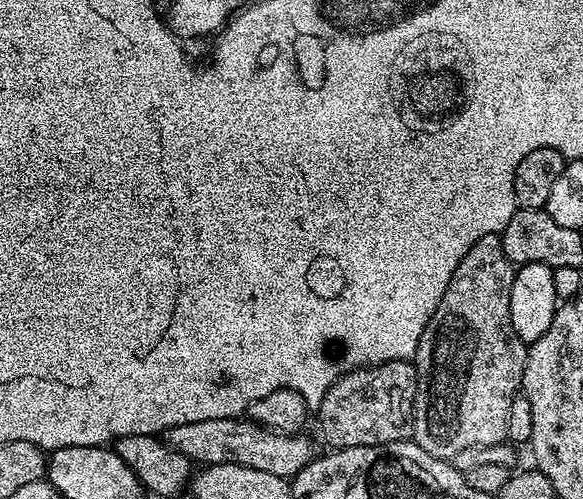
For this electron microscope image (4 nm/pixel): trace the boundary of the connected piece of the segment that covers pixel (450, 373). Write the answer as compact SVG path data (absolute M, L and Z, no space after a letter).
M499 235L478 238L478 242L474 242L474 246L470 246L466 258L462 258L462 262L458 262L458 270L454 270L454 274L450 278L450 286L446 286L446 294L442 294L442 302L438 302L438 310L434 310L430 322L426 322L426 330L422 330L422 338L418 342L418 350L414 357L416 410L412 421L412 436L416 444L422 446L422 450L434 454L439 460L451 461L452 456L458 454L458 450L494 446L508 440L506 414L510 414L510 402L514 402L514 398L521 391L529 350L529 345L524 344L522 338L518 338L518 334L514 334L514 322L510 322L510 286L514 286L515 277L516 268L510 262L510 258L506 258L503 239Z

